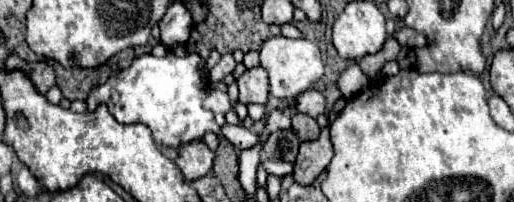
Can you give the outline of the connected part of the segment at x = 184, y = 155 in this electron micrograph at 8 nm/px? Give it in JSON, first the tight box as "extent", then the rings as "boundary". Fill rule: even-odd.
{"extent":[161,142,213,180],"boundary":[[[203,142],[185,144],[181,148],[167,148],[161,146],[161,152],[177,164],[177,168],[183,172],[185,180],[197,180],[211,172],[213,166],[213,150],[209,150]]]}

